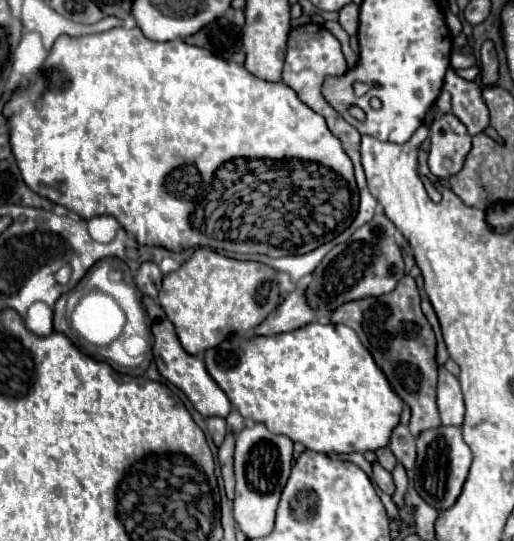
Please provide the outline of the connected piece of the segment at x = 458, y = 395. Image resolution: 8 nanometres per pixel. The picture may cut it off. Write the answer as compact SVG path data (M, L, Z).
M440 368L440 372L438 372L436 398L442 424L460 428L464 422L462 390L460 390L458 378L452 376L446 368Z

